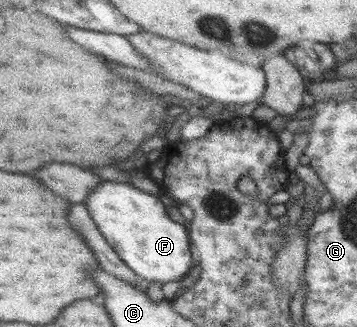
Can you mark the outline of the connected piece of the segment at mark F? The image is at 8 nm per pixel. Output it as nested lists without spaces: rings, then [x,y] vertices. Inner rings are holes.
[[[101,180],[103,182],[91,189],[83,204],[107,244],[143,284],[181,280],[191,269],[194,256],[185,224],[169,219],[157,197],[129,186],[123,180]]]

